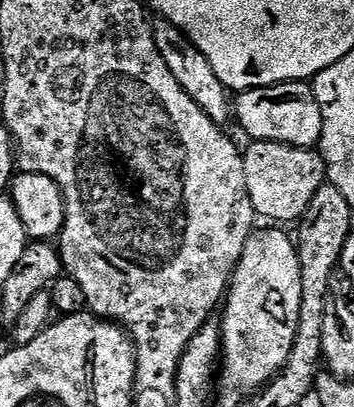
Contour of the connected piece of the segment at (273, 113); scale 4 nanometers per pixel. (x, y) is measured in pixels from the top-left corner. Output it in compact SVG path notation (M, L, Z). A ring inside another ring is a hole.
M303 81L240 91L233 99L233 115L236 120L239 118L246 138L251 141L314 148L321 137L321 111L317 109L315 94Z

